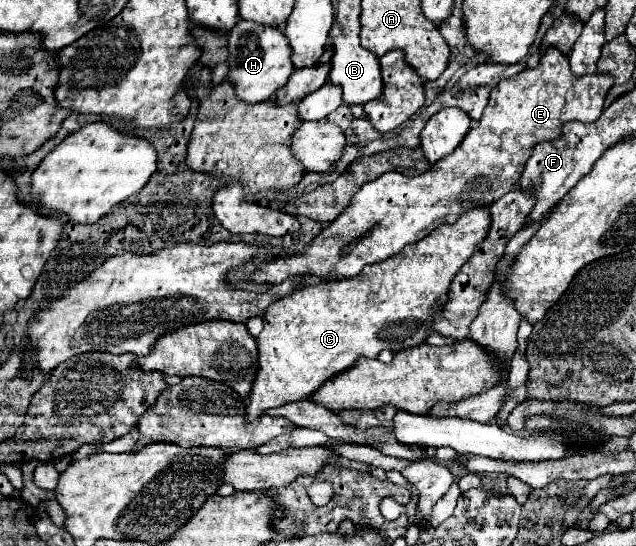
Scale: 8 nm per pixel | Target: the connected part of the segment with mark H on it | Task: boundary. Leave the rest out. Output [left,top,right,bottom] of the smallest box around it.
[227,21,293,105]

